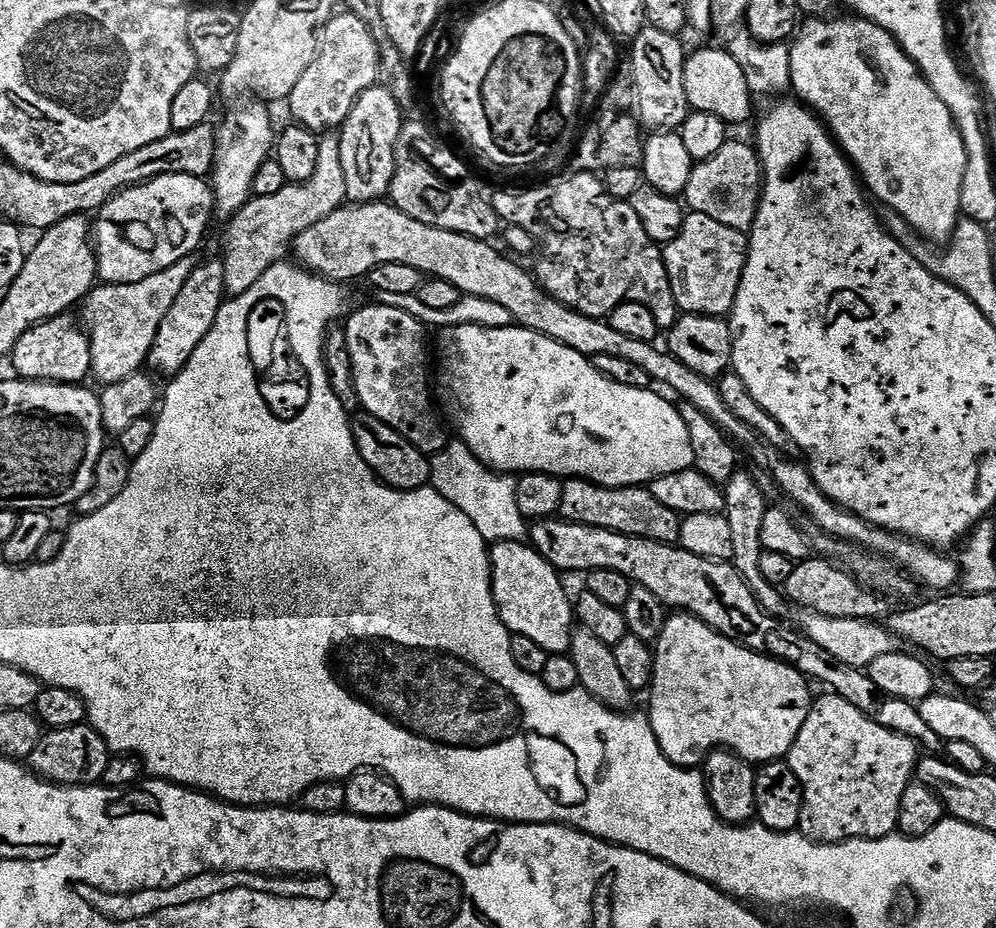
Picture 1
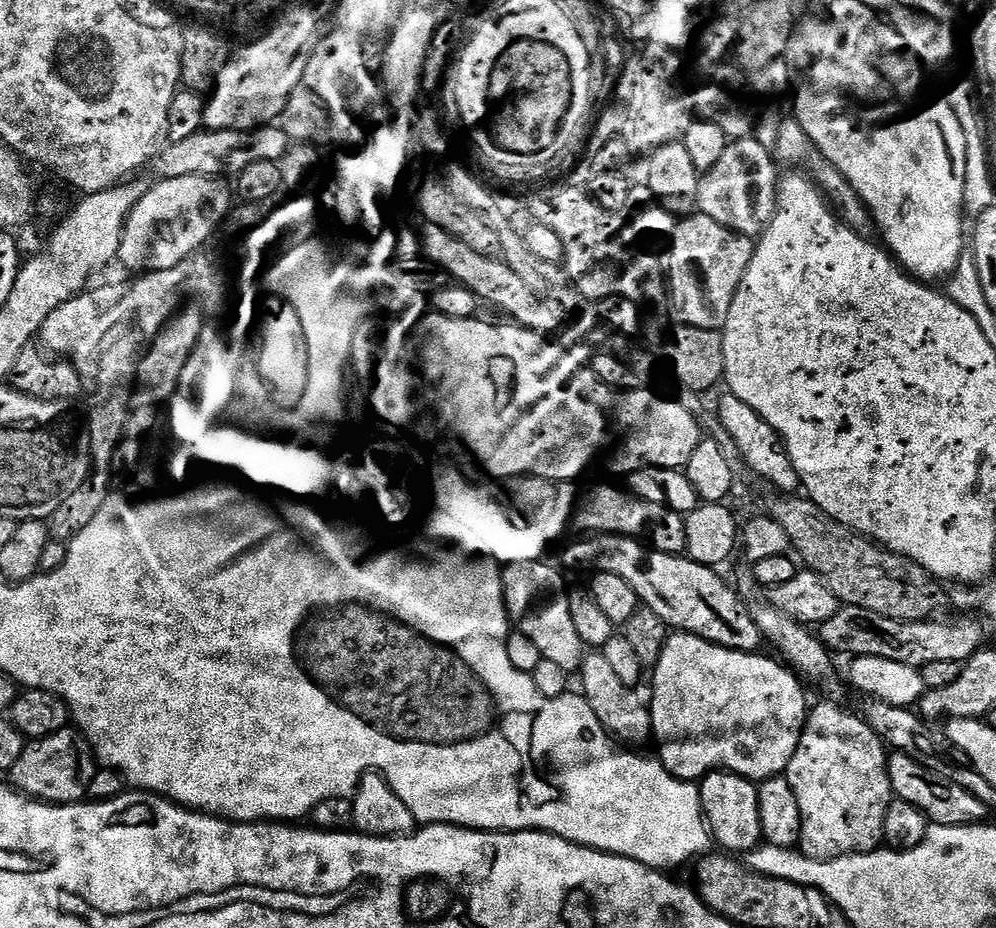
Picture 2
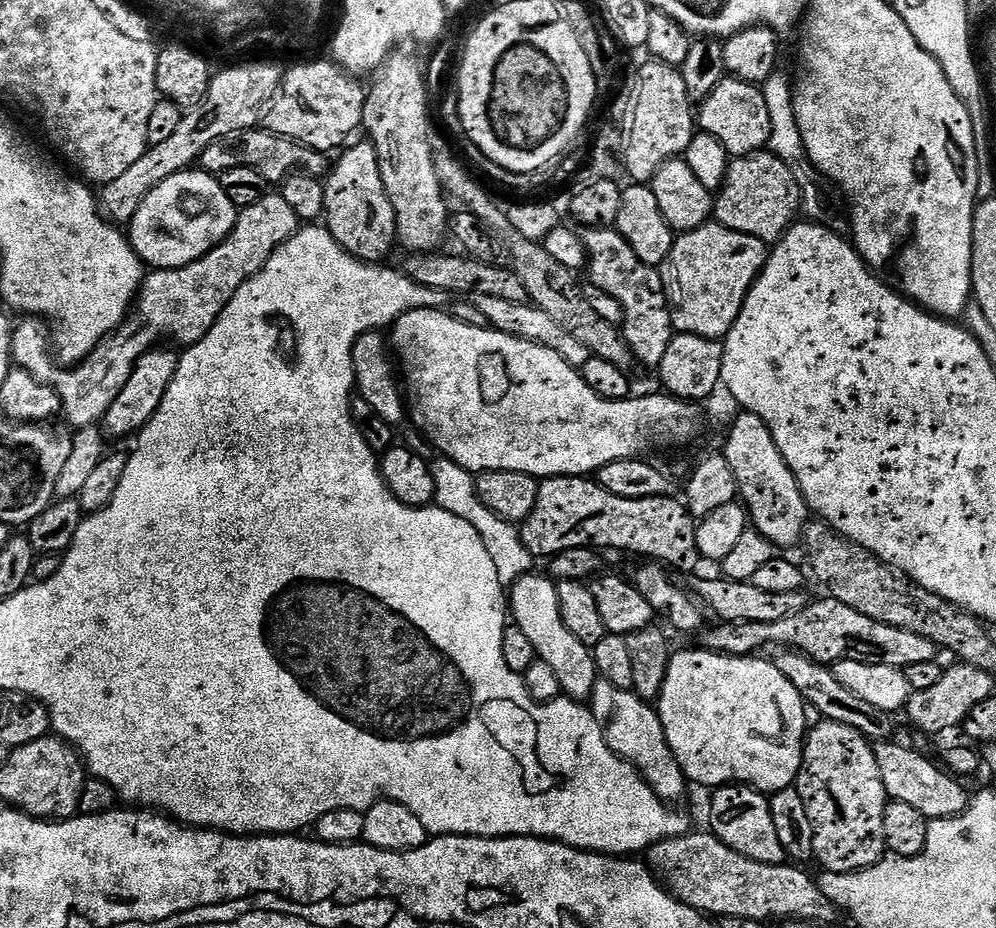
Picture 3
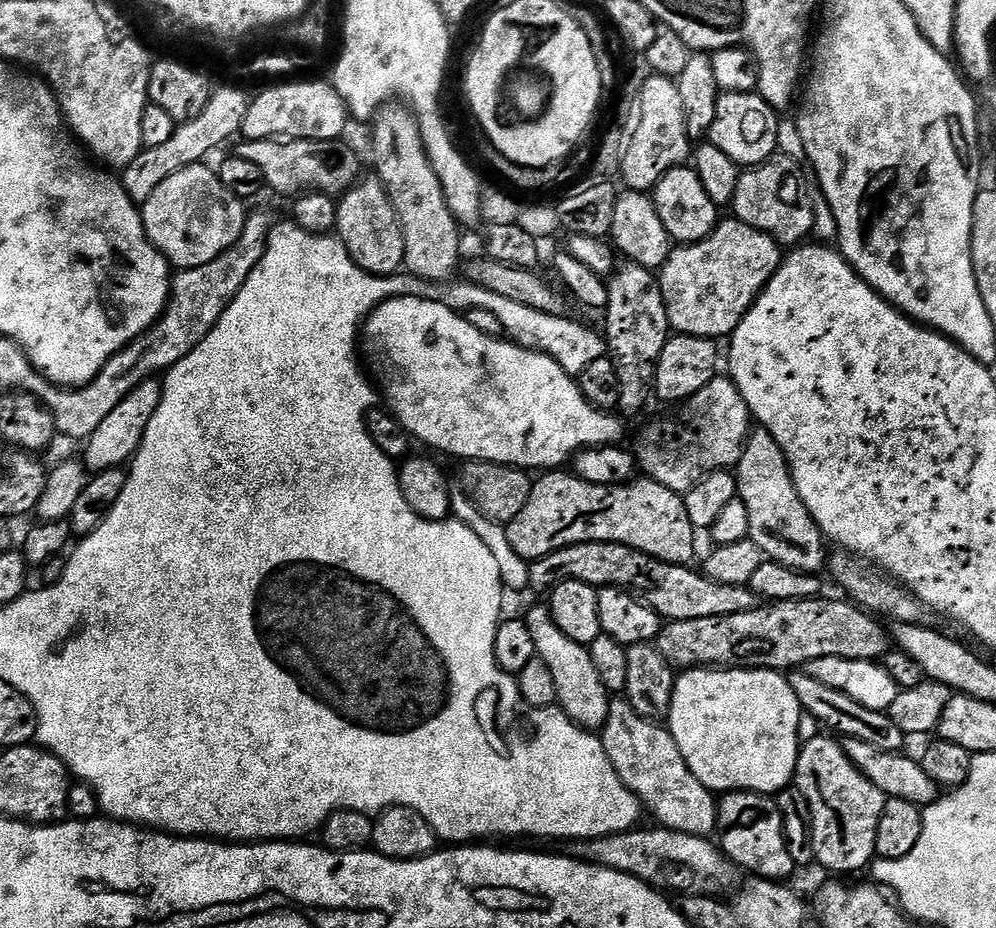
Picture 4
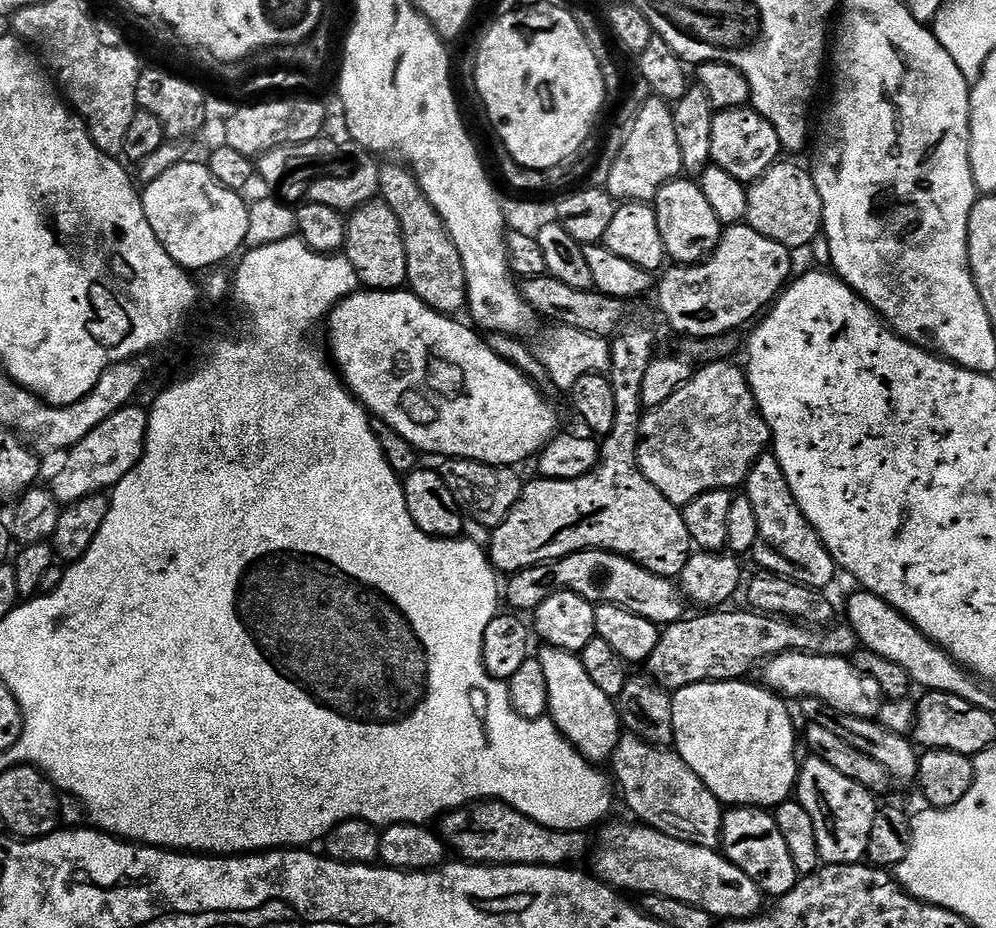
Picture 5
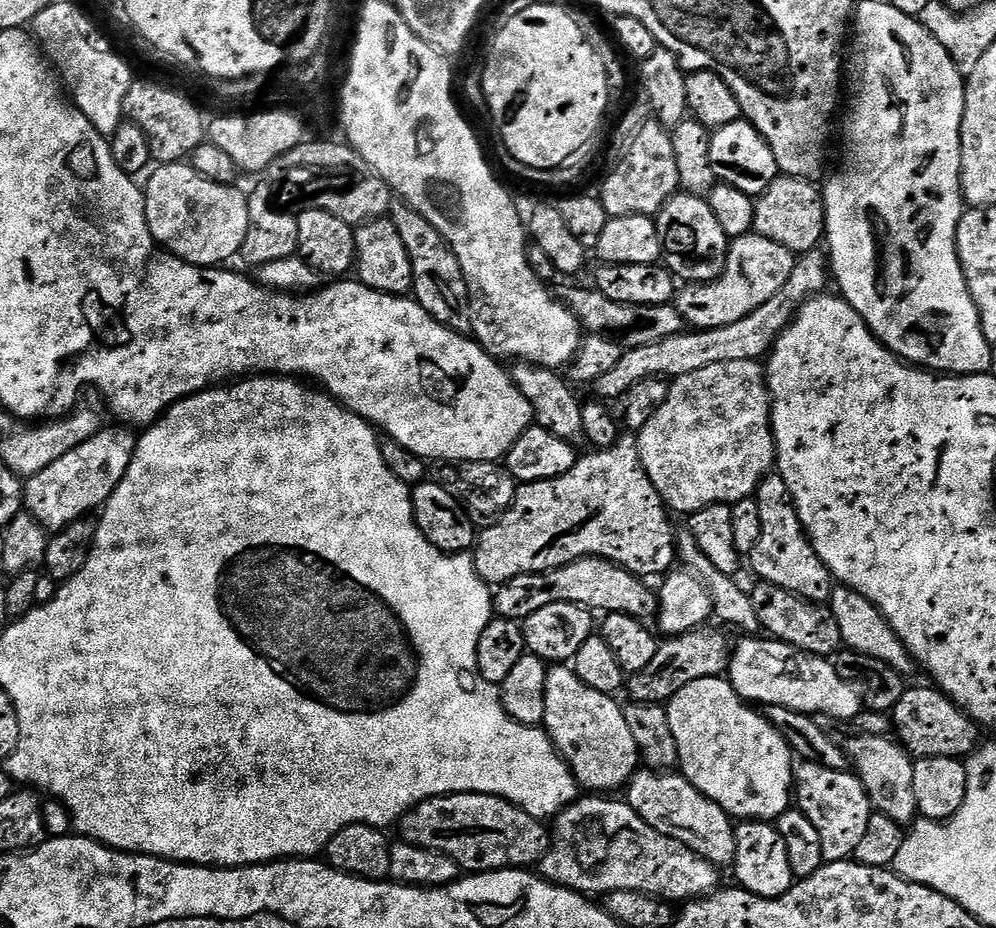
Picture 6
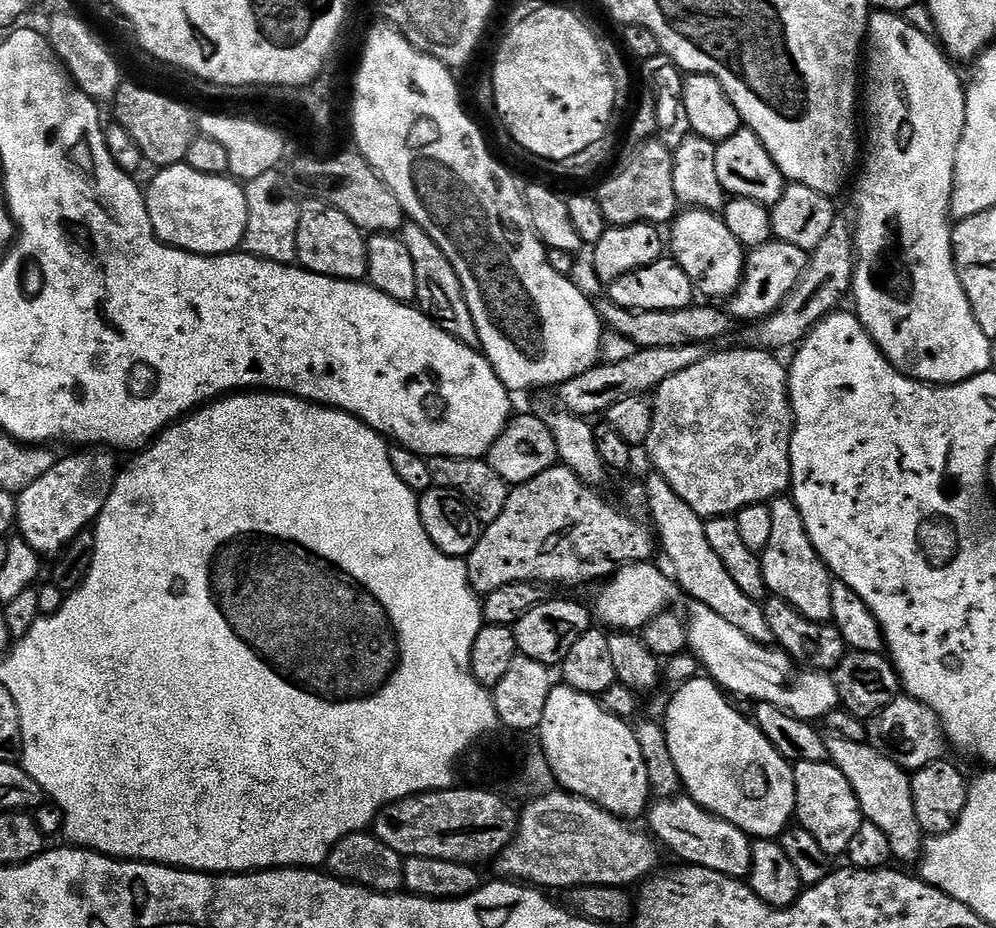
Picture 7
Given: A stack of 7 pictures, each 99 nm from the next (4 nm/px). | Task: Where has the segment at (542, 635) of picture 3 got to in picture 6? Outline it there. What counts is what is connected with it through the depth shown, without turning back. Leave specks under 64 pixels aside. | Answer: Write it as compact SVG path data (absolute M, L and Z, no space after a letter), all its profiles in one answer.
M552 666L546 678L546 714L543 729L547 732L560 757L568 763L568 769L576 776L576 783L581 789L592 794L612 794L615 788L623 789L628 781L636 775L641 767L640 751L634 742L634 734L630 734L630 726L626 726L624 709L619 699L602 694L598 690L590 690L582 678L568 666Z

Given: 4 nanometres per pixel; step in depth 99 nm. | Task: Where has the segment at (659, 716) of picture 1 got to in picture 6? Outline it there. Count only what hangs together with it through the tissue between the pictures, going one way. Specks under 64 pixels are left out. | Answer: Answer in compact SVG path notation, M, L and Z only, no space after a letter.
M718 676L698 678L698 682L690 682L690 686L678 690L678 694L674 694L666 707L670 734L674 734L676 743L679 771L703 796L722 806L724 812L740 822L774 822L789 811L794 796L794 753L768 721L767 715L760 713L759 716L756 713L759 711L751 703L745 702L727 679Z

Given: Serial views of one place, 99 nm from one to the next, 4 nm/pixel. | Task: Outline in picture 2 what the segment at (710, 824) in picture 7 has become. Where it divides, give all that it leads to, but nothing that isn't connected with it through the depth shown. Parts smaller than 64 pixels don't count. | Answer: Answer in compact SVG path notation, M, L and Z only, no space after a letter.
M592 650L585 655L584 661L580 663L578 679L581 688L579 691L587 700L590 710L598 714L598 722L602 722L602 726L617 741L628 746L640 746L636 744L644 744L647 740L649 743L653 739L651 707L646 703L645 697L643 700L639 696L636 688L626 686L626 682L619 680L603 651Z

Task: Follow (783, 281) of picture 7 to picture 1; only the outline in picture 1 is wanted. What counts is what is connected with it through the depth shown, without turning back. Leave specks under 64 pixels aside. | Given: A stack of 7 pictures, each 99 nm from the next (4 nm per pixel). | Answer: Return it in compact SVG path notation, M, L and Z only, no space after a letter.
M689 211L684 217L684 225L678 234L678 238L674 238L668 244L663 245L663 260L665 268L669 274L669 282L672 283L674 298L676 299L676 307L684 314L691 314L694 316L719 316L721 318L727 317L734 306L734 298L738 294L738 286L740 279L744 273L744 264L748 261L748 242L745 233L734 230L730 226L722 226L722 222L714 222L714 218L710 218L706 214L698 214L694 211Z

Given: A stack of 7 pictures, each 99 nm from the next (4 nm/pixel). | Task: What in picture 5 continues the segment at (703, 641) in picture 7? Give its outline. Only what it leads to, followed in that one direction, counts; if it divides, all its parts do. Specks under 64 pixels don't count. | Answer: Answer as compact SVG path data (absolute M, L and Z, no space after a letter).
M783 652L781 656L773 656L771 660L767 661L763 665L762 671L764 671L765 680L763 683L781 697L796 696L795 698L803 698L809 696L810 698L818 698L822 702L834 706L834 710L842 710L842 714L854 714L858 718L876 719L878 710L884 705L886 699L878 686L878 682L874 682L874 678L863 676L852 665L851 659L843 656L815 656L813 652Z

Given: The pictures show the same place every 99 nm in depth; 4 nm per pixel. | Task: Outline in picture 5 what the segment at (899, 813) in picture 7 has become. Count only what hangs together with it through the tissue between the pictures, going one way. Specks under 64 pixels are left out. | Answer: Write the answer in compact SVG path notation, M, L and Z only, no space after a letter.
M803 697L799 701L800 712L805 716L805 721L823 726L825 730L830 730L830 734L842 738L842 742L846 742L850 746L854 746L854 750L862 750L866 754L870 754L870 758L874 758L874 762L878 762L878 766L882 766L888 771L889 777L893 781L917 779L919 770L920 756L915 743L908 736L899 736L894 734L894 730L886 730L886 726L882 726L879 720L867 720L866 718L858 718L854 714L842 714L842 710L834 710L834 706L830 706L826 702L822 702L818 698Z

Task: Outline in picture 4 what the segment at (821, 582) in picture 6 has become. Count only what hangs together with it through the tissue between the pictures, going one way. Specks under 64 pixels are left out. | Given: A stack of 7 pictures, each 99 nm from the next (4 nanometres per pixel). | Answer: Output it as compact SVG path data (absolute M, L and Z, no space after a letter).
M757 427L749 435L734 475L736 495L742 506L746 506L746 514L750 518L748 539L760 547L760 553L771 563L781 564L795 572L819 573L819 568L823 569L826 564L826 537L814 522L810 510L806 510L806 502L802 502L798 486L794 486L782 446L774 442L765 428Z

